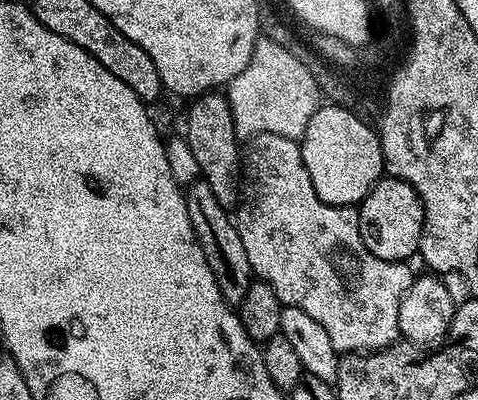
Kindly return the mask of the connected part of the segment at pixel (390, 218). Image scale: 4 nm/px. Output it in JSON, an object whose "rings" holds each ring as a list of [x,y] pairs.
{"rings":[[[382,177],[371,188],[371,192],[359,204],[359,232],[363,236],[363,244],[379,260],[404,262],[418,253],[421,244],[421,233],[425,223],[425,213],[421,197],[402,178]]]}

